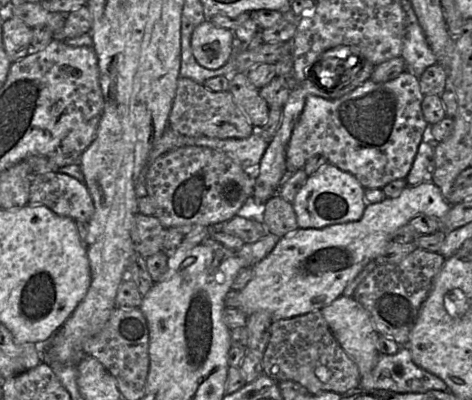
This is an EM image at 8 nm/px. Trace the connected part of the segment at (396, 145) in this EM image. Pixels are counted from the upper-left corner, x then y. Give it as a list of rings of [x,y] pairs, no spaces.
[[[406,71],[387,82],[377,83],[369,79],[337,99],[308,96],[286,149],[287,173],[303,169],[314,156],[323,156],[328,163],[355,176],[365,189],[382,189],[393,180],[406,179],[419,145],[422,140],[429,139],[428,131],[432,126],[425,120],[422,111],[424,96],[419,78]]]

